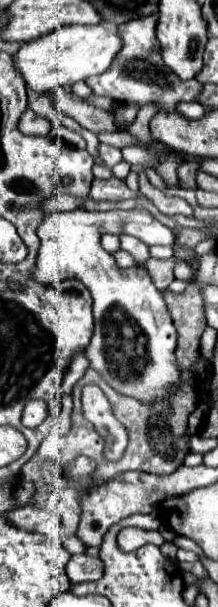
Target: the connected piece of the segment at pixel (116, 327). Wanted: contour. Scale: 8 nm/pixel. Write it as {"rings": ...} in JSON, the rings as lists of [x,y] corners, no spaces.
{"rings":[[[71,210],[71,212],[49,212],[43,224],[37,228],[37,236],[41,240],[37,266],[33,270],[35,280],[43,284],[59,284],[65,278],[77,278],[81,280],[87,290],[93,296],[93,316],[95,316],[95,334],[91,338],[91,344],[85,350],[85,356],[89,360],[89,368],[97,370],[101,378],[119,394],[131,396],[139,400],[141,404],[155,404],[159,400],[165,400],[175,394],[175,390],[183,384],[181,378],[181,366],[175,356],[177,348],[177,330],[173,324],[173,318],[169,314],[167,302],[157,290],[148,273],[134,266],[128,269],[120,269],[115,259],[103,248],[99,248],[99,236],[103,232],[111,234],[131,234],[135,238],[141,238],[145,244],[153,246],[171,246],[173,244],[173,230],[165,224],[157,222],[147,210],[109,210],[109,212],[89,212],[89,210]]]}

